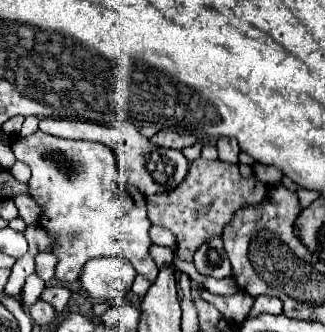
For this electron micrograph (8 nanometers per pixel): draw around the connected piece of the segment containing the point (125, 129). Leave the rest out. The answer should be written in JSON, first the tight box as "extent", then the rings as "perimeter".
{"extent":[40,118,188,196],"perimeter":[[[42,118],[40,120],[40,130],[58,138],[70,138],[70,140],[90,140],[90,142],[100,142],[104,146],[108,146],[114,156],[118,166],[122,168],[126,180],[136,186],[144,196],[150,194],[158,194],[158,192],[166,192],[172,190],[174,186],[178,186],[178,182],[182,182],[182,178],[186,176],[188,170],[188,160],[184,158],[184,154],[180,150],[172,150],[172,148],[162,148],[152,144],[148,138],[144,138],[140,134],[140,130],[130,124],[130,122],[122,122],[118,126],[106,126],[106,124],[98,124],[98,122],[82,122],[82,120],[56,120],[56,118]]]}

